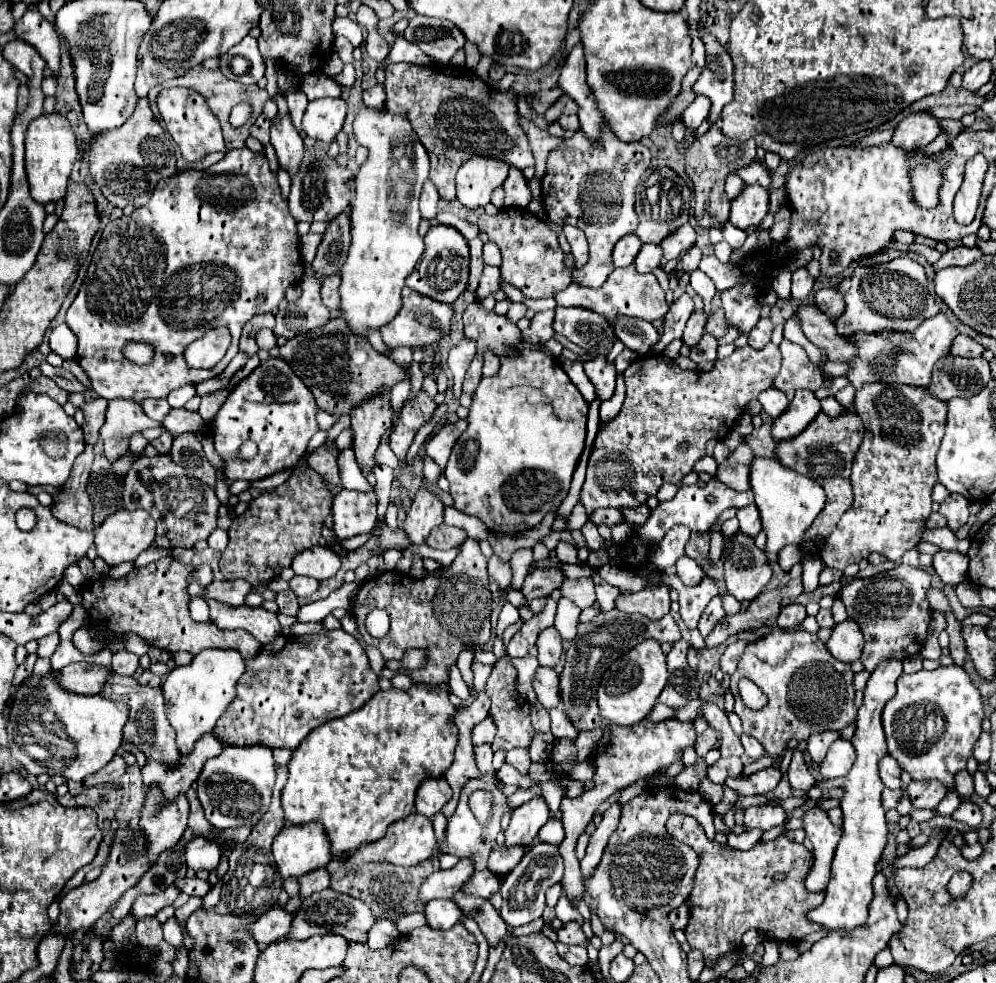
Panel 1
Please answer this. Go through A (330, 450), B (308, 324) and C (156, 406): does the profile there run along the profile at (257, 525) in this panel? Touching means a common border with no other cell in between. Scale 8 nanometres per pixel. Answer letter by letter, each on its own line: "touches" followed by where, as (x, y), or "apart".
A: touches (321, 475)
B: apart
C: apart

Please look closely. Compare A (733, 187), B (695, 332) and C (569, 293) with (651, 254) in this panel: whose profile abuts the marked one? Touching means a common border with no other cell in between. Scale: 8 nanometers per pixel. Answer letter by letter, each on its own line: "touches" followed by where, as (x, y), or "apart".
A: apart
B: apart
C: touches (639, 271)

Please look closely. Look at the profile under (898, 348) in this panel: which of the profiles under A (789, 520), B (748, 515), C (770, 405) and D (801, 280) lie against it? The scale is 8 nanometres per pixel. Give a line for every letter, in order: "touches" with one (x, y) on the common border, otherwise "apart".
A: apart
B: apart
C: apart
D: apart

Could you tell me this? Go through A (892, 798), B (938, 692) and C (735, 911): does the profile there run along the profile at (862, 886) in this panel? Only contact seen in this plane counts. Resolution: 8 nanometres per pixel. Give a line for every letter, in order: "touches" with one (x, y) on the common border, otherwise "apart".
A: touches (881, 800)
B: touches (882, 711)
C: touches (813, 909)

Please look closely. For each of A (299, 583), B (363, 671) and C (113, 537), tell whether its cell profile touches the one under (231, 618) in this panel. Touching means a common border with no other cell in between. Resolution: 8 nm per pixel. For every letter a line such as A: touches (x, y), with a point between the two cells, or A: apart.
A: apart
B: touches (272, 640)
C: apart

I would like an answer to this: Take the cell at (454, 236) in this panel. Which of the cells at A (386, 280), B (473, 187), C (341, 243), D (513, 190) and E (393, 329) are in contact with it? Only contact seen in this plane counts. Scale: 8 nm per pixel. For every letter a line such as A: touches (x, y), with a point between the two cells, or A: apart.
A: touches (417, 262)
B: apart
C: apart
D: apart
E: touches (427, 295)

